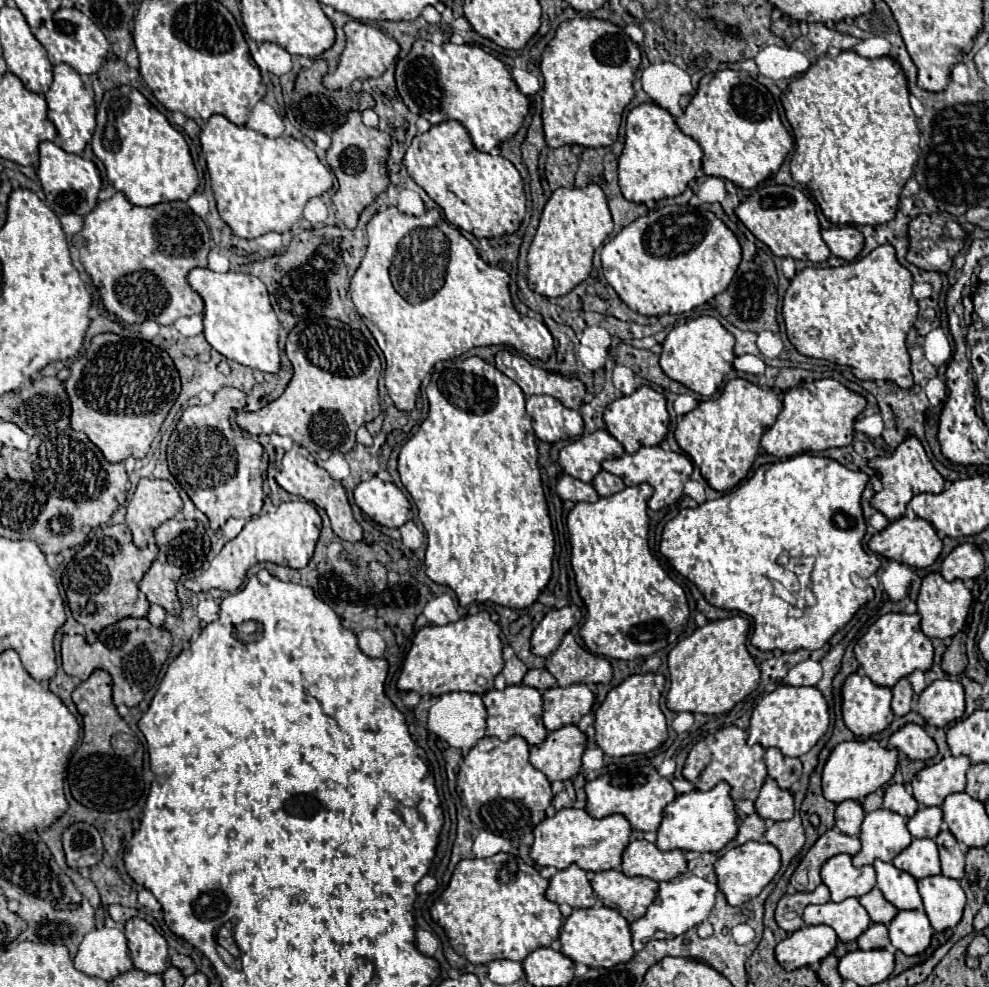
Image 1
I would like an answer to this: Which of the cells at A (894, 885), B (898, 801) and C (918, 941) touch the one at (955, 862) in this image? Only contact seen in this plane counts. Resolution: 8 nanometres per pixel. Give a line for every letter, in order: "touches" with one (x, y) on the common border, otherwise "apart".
A: apart
B: apart
C: apart

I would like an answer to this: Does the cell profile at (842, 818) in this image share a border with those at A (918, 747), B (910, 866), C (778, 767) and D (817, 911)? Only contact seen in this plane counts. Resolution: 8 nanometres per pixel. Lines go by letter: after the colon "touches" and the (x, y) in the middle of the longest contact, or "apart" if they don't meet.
A: apart
B: apart
C: apart
D: apart

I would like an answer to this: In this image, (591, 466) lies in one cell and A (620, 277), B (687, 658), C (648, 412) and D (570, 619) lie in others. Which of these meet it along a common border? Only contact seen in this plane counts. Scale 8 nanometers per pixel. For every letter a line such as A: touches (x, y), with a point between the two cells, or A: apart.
A: apart
B: apart
C: touches (616, 439)
D: apart

